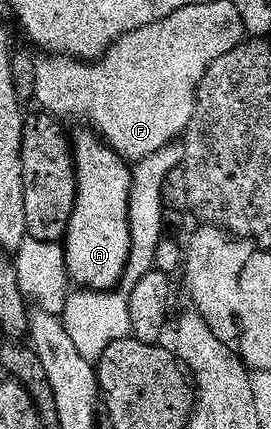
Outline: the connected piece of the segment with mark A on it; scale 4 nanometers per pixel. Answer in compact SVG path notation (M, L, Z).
M85 130L76 136L73 145L74 168L78 171L78 197L70 225L66 231L66 269L70 271L71 281L79 289L87 292L108 292L119 287L122 276L127 275L126 267L130 261L130 247L134 242L130 233L130 195L134 173L131 165L109 144L103 142L93 131Z

